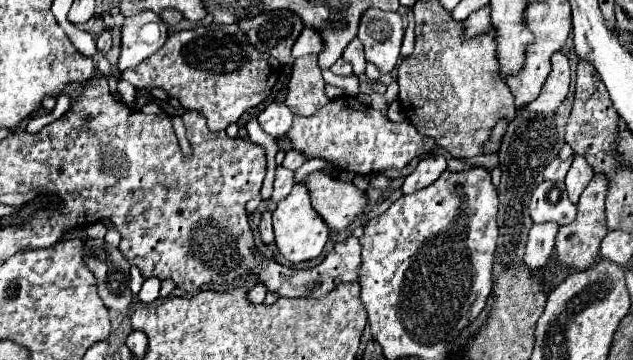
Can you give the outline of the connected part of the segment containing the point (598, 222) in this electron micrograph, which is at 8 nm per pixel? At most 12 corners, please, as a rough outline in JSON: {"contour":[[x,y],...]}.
{"contour":[[594,174],[574,222],[556,236],[558,260],[588,270],[608,234],[608,180]]}

